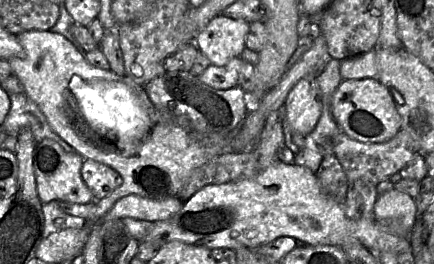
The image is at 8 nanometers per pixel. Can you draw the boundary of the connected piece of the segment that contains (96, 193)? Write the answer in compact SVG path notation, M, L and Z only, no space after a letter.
M84 159L81 176L95 201L111 195L123 182L122 176L115 169L92 159Z

